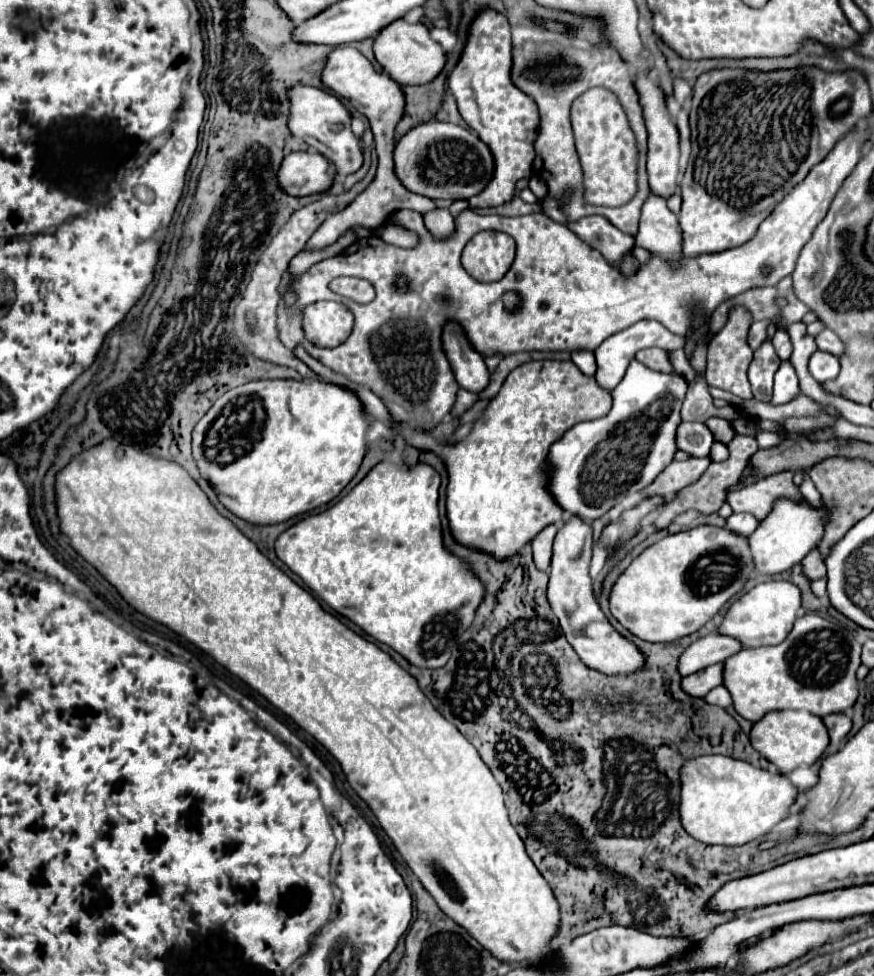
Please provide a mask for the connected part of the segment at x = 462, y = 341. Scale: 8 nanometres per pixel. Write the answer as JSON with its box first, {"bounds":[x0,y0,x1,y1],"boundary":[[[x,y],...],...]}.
{"bounds":[442,323,490,393],"boundary":[[[456,323],[446,325],[442,341],[460,387],[470,393],[482,393],[490,381],[490,373],[484,359],[468,345],[462,329]]]}

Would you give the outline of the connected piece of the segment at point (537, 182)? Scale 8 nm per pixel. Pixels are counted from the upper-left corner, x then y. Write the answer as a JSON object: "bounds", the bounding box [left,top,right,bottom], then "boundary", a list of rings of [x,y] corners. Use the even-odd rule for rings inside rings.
{"bounds":[530,175,548,199],"boundary":[[[532,175],[532,177],[530,177],[530,191],[532,191],[538,199],[544,199],[546,193],[548,193],[548,187],[546,187],[546,183],[544,183],[540,177]]]}

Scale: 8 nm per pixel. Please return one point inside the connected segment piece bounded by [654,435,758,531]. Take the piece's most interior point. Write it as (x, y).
(706, 496)

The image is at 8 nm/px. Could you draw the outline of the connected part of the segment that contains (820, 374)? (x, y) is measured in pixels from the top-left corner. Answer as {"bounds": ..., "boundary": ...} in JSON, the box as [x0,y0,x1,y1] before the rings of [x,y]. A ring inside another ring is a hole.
{"bounds":[808,351,840,383],"boundary":[[[816,351],[816,353],[810,357],[808,369],[810,369],[812,377],[814,377],[818,383],[824,383],[826,379],[834,379],[834,377],[838,375],[840,363],[838,363],[838,357],[834,357],[832,353]]]}

